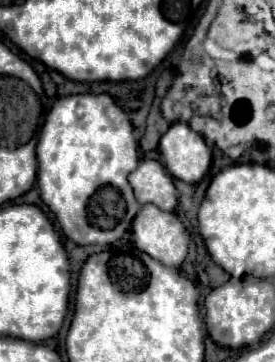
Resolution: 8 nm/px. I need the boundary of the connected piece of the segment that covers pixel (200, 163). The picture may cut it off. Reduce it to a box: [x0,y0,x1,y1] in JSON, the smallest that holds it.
[159,122,211,184]

